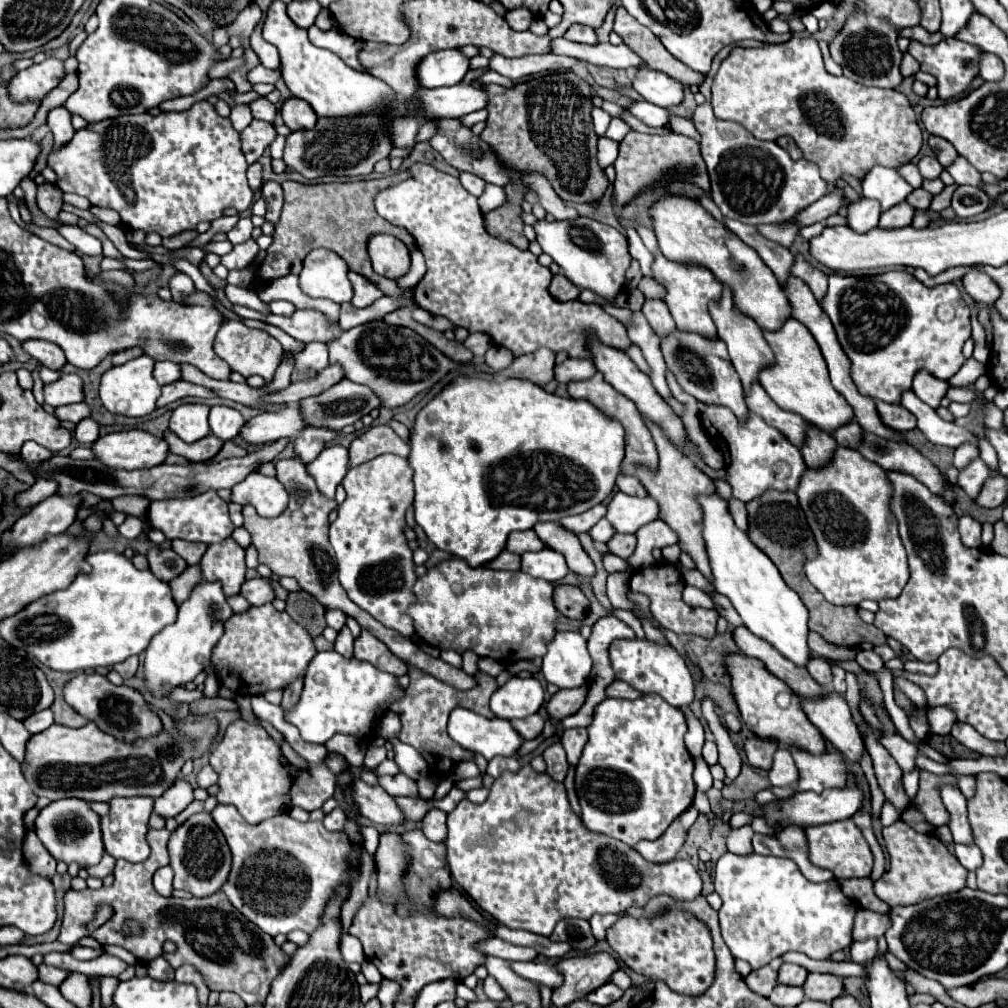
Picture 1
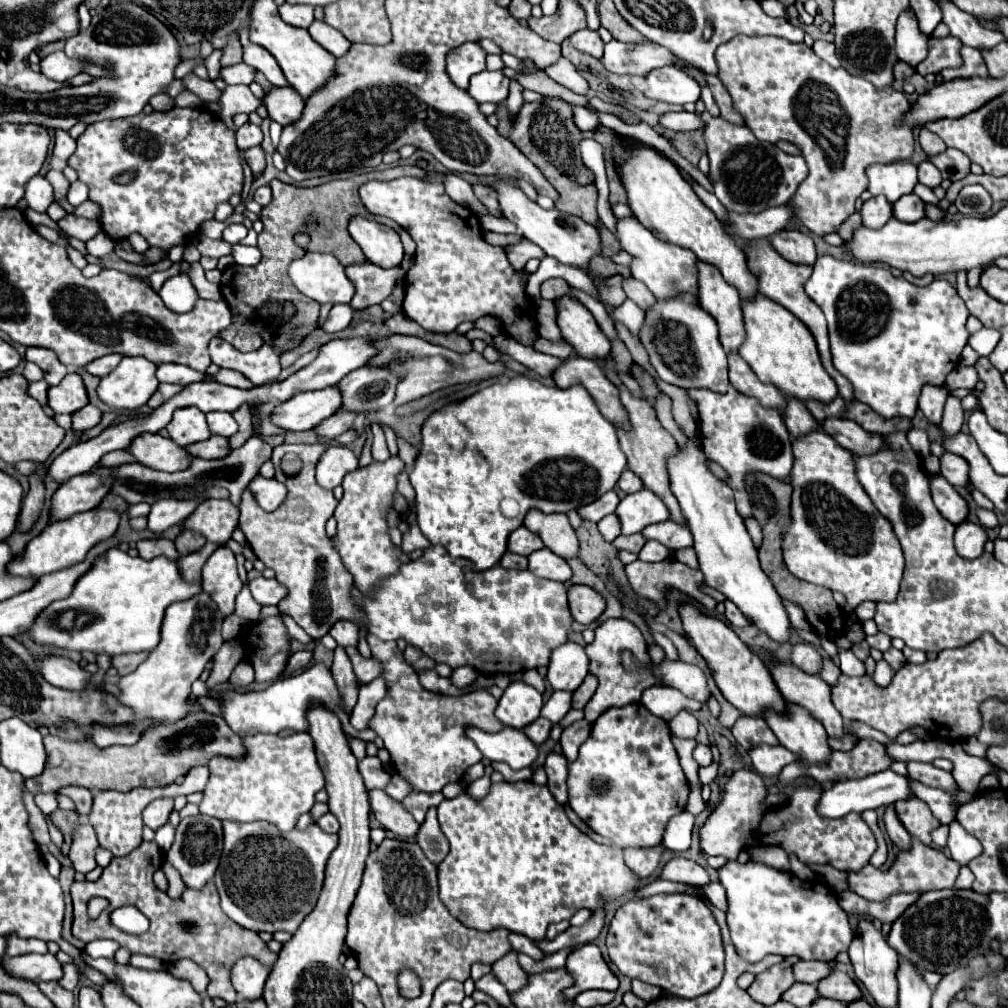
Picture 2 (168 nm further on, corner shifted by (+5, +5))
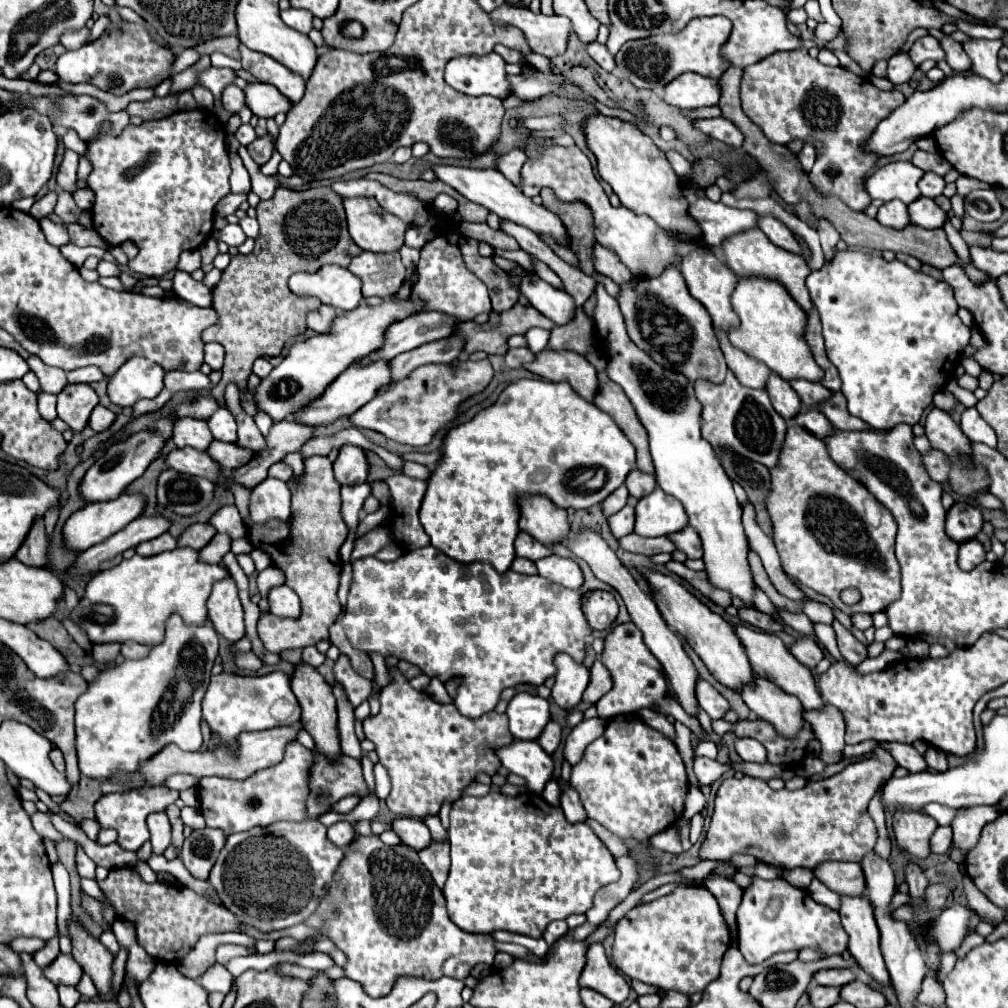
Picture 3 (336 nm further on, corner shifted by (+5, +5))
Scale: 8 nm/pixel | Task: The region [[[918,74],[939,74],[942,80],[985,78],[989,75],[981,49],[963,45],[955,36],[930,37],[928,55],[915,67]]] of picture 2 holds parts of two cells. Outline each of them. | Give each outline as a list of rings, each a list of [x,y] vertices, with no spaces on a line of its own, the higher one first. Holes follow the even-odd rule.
[[[955,36],[930,37],[928,55],[915,67],[918,74],[939,74],[944,69],[956,69],[963,64],[961,49],[963,42]]]
[[[963,45],[960,54],[963,58],[963,64],[956,69],[941,70],[940,76],[942,76],[942,80],[950,81],[956,78],[973,77],[985,78],[989,75],[986,61],[984,61],[984,57],[982,57],[981,49]]]

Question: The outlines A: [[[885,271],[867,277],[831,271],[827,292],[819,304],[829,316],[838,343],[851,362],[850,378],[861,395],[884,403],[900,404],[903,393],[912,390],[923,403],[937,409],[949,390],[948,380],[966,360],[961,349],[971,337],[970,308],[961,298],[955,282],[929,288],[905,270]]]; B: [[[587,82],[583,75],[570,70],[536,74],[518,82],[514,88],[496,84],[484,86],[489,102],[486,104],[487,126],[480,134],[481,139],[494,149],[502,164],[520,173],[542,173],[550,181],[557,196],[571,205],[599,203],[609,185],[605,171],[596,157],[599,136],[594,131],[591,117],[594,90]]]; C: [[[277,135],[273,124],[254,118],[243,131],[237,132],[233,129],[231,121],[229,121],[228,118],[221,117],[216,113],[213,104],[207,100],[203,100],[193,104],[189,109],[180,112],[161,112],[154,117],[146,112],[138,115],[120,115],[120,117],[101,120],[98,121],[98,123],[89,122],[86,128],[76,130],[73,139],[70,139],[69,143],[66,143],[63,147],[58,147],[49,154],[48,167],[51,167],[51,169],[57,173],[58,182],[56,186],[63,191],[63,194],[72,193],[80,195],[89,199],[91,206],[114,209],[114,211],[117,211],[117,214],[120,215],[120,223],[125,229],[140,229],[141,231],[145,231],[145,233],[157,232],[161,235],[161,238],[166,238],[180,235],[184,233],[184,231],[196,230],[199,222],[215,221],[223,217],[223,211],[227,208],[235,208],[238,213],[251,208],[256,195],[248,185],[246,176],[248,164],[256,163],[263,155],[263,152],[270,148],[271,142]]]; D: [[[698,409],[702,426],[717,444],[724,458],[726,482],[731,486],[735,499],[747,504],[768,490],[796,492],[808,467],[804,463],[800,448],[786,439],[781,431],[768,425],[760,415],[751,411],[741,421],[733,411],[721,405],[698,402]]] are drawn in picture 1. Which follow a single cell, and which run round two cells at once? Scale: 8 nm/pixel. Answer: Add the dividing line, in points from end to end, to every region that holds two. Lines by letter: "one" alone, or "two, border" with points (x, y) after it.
A: two, border (947, 381), (936, 378), (923, 369), (911, 379), (912, 389)
B: one
C: two, border (240, 132), (242, 154), (248, 163)
D: one

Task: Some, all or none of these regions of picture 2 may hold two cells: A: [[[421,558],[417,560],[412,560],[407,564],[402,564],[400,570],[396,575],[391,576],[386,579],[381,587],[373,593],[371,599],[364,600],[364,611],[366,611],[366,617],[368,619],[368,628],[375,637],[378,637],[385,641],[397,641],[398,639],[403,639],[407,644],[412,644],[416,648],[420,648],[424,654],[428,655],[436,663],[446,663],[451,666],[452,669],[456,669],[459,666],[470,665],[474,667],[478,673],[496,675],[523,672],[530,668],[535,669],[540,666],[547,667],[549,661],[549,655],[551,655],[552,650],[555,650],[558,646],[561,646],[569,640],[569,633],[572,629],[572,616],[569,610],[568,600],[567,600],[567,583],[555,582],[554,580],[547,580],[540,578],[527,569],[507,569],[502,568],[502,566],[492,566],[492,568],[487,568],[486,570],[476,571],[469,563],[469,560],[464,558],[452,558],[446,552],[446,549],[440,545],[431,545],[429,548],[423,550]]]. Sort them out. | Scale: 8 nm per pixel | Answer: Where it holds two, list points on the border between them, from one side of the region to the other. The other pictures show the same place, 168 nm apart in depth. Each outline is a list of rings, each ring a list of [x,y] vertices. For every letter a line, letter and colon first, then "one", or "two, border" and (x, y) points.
A: one

